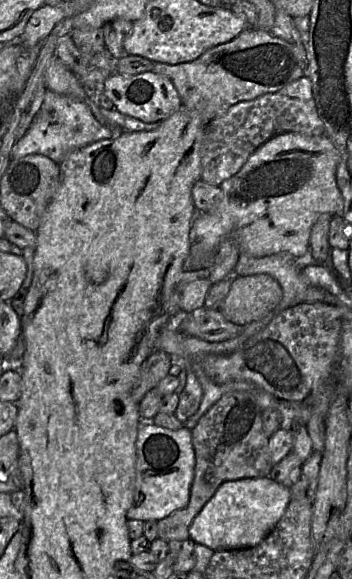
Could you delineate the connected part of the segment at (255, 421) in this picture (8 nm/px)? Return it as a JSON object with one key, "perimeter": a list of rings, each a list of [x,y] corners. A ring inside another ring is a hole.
{"perimeter":[[[232,391],[224,394],[200,417],[191,430],[195,452],[194,478],[190,499],[183,509],[174,511],[159,520],[158,538],[165,542],[187,540],[189,527],[204,505],[224,482],[269,476],[273,464],[269,451],[269,438],[263,432],[262,409],[249,391]]]}

